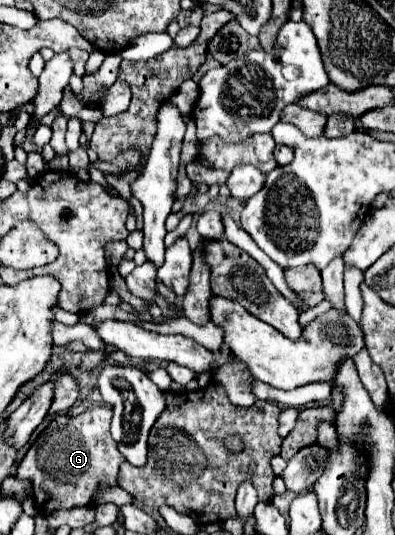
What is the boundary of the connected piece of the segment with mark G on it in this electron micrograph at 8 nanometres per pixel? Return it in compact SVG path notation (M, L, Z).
M103 405L75 417L55 417L39 439L29 447L17 467L19 479L31 479L35 503L41 515L57 509L73 509L93 505L93 493L101 483L117 485L119 465L125 461L111 433L111 409Z

